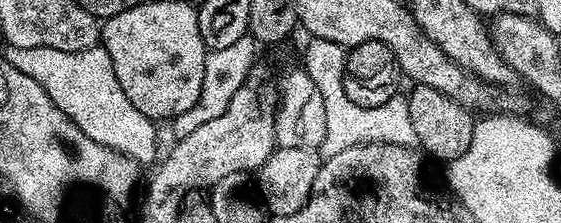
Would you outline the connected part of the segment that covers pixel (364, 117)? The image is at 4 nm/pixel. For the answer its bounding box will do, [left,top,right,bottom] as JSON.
[306,38,415,160]

